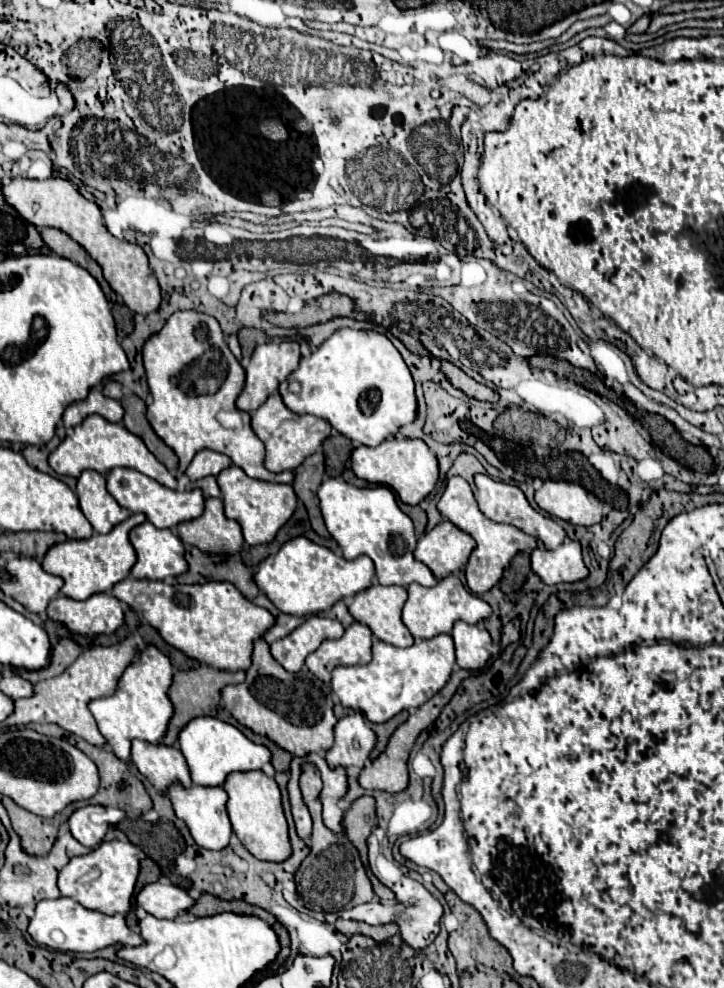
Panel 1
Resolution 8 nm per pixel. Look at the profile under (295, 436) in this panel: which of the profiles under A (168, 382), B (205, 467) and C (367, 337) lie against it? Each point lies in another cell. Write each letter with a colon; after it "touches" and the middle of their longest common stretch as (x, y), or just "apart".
A: touches (264, 451)
B: apart
C: touches (304, 413)

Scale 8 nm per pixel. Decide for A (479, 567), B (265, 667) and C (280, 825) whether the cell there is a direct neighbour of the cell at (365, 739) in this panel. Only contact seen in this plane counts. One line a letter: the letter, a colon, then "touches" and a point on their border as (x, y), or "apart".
A: apart
B: touches (334, 736)
C: apart

